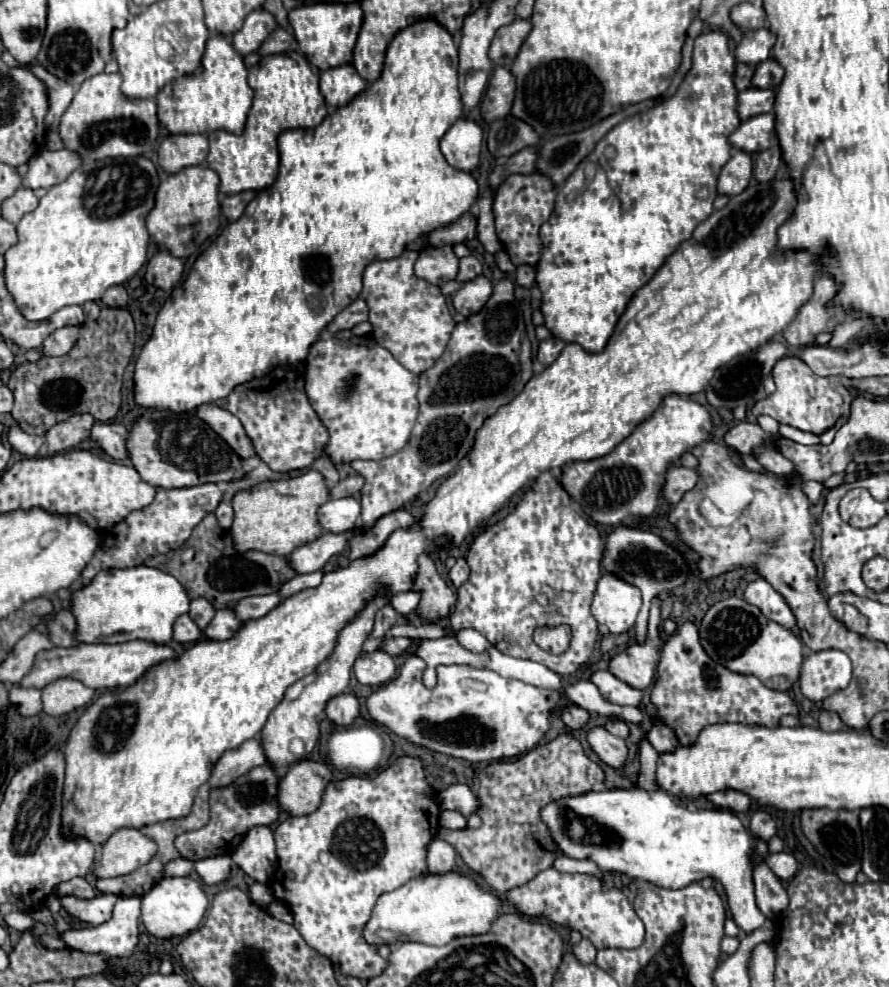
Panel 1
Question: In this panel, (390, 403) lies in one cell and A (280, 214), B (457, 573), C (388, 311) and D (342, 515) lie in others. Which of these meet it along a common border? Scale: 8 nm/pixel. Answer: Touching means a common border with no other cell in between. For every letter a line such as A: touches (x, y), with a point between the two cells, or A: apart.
A: touches (305, 360)
B: apart
C: touches (393, 356)
D: apart

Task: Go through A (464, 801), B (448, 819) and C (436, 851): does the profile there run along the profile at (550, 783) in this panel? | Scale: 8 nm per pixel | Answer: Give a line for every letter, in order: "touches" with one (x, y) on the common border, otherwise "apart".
A: touches (477, 799)
B: touches (453, 829)
C: touches (449, 843)

